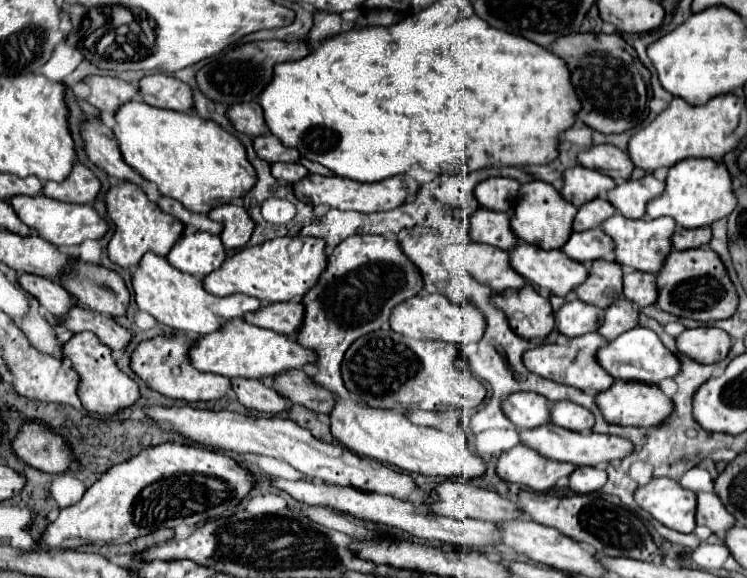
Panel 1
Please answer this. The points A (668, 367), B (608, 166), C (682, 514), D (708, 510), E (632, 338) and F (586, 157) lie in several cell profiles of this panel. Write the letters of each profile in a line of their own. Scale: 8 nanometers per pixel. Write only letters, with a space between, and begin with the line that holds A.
A E
B F
C
D

